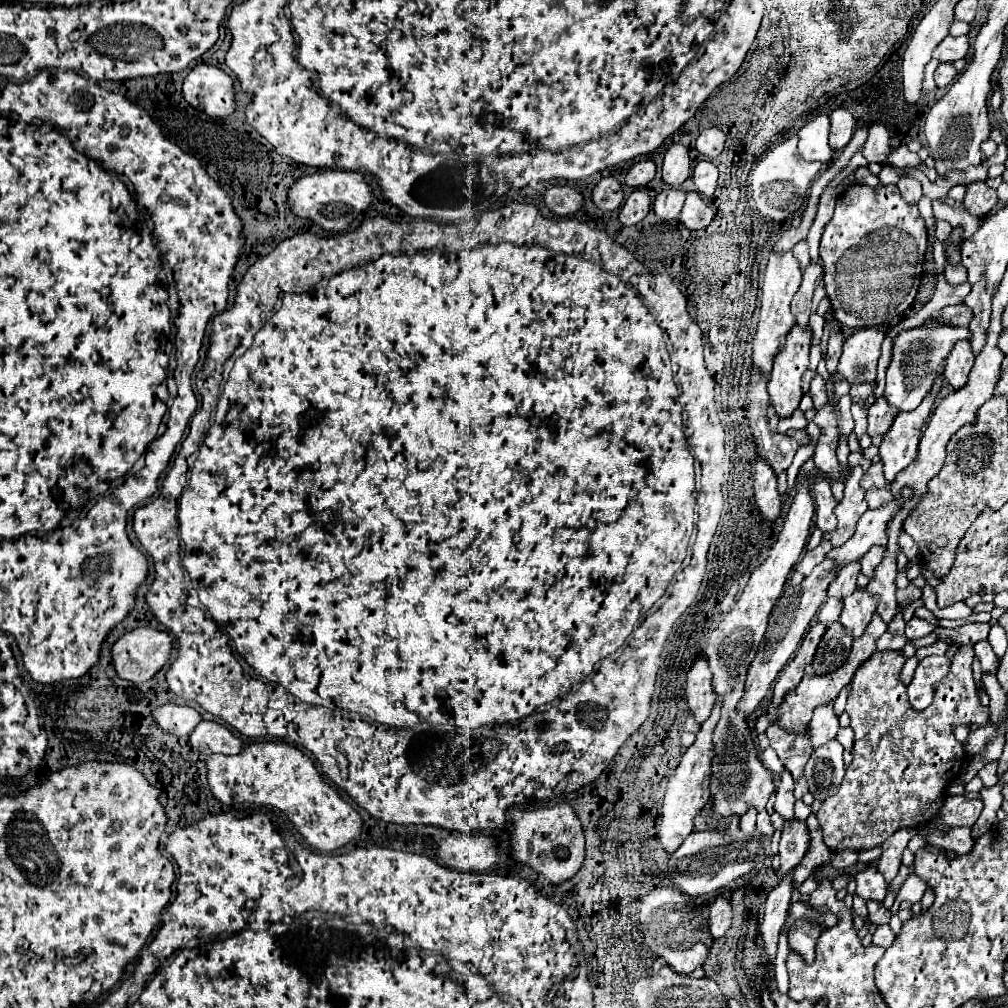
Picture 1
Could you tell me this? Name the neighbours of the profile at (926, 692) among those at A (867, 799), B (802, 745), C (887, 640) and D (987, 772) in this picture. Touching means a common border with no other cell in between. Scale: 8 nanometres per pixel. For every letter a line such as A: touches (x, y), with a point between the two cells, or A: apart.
A: touches (934, 692)
B: apart
C: apart
D: apart

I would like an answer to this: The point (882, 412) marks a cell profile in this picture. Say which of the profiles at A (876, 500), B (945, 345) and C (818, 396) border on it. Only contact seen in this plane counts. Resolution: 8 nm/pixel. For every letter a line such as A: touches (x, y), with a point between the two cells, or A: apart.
A: apart
B: touches (891, 404)
C: apart

